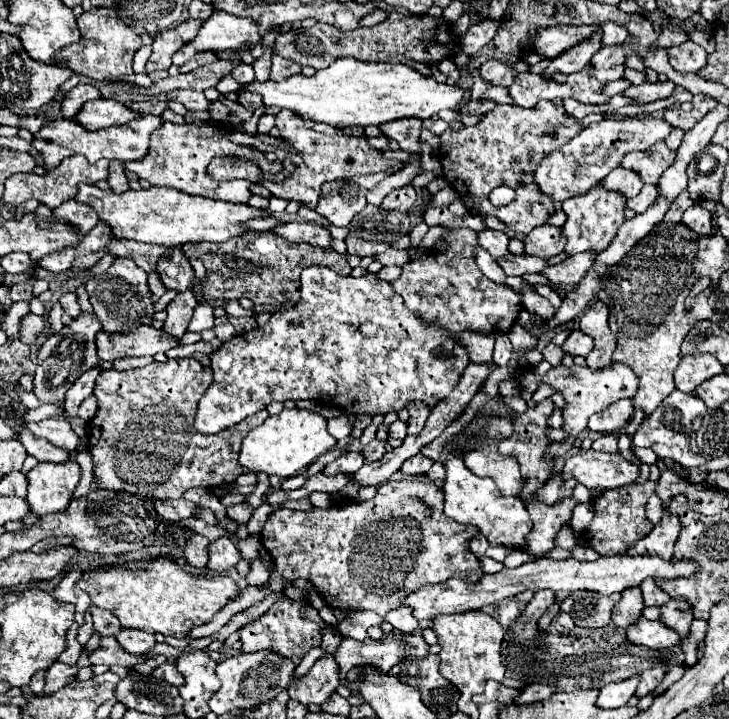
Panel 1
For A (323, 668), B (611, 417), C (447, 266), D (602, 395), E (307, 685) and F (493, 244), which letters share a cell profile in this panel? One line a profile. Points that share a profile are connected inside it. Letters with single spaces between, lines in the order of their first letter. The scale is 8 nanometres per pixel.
A E
B
C
D
F

